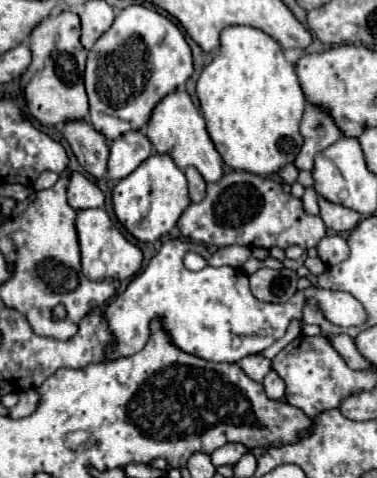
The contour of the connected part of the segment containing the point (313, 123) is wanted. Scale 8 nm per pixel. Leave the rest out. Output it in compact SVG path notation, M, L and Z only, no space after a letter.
M307 102L301 120L301 136L303 136L303 146L293 164L299 170L311 172L315 154L325 150L329 144L337 142L343 136L343 132L337 128L337 124L333 122L331 114L325 108Z

